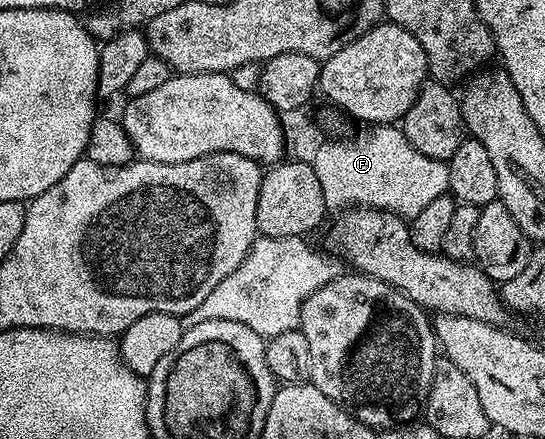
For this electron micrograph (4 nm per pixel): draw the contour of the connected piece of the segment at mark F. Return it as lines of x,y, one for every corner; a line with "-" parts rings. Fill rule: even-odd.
375,124
362,129
350,139
340,141
325,140
311,163
321,182
325,206
341,211
353,206
378,208
380,211
393,211
404,219
411,219
430,205
430,202
448,191
449,171
447,164
440,159
426,157
419,153
406,140
401,128
393,124

